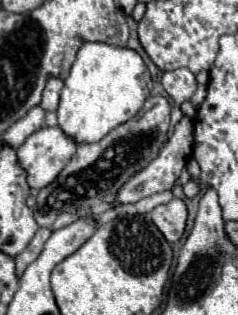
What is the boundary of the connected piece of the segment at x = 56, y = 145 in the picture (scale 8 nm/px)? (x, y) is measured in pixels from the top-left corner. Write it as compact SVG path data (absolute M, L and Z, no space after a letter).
M42 127L34 131L20 147L18 161L28 173L32 189L50 185L76 151L76 141L60 127Z

